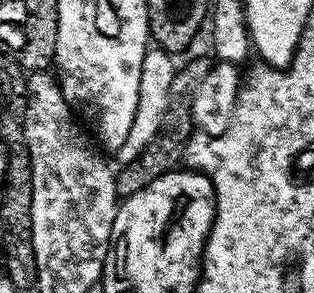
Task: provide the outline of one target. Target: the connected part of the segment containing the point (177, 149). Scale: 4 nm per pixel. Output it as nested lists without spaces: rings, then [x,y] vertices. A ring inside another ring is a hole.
[[[192,58],[184,67],[181,65],[175,71],[158,130],[146,144],[145,150],[133,162],[121,165],[116,174],[116,193],[121,199],[129,198],[134,192],[146,188],[146,184],[158,180],[158,176],[168,174],[181,165],[184,149],[187,148],[188,141],[194,133],[191,118],[194,108],[194,92],[198,92],[198,84],[202,84],[202,76],[206,76],[209,65],[209,59]]]

